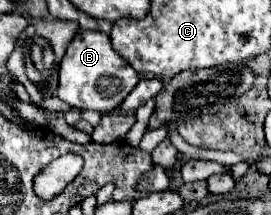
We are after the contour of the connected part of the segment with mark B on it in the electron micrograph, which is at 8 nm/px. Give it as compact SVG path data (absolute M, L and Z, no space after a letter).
M80 30L66 48L66 54L58 70L58 92L56 96L78 110L96 110L108 114L122 104L122 100L138 84L138 74L114 52L108 34L98 30Z

